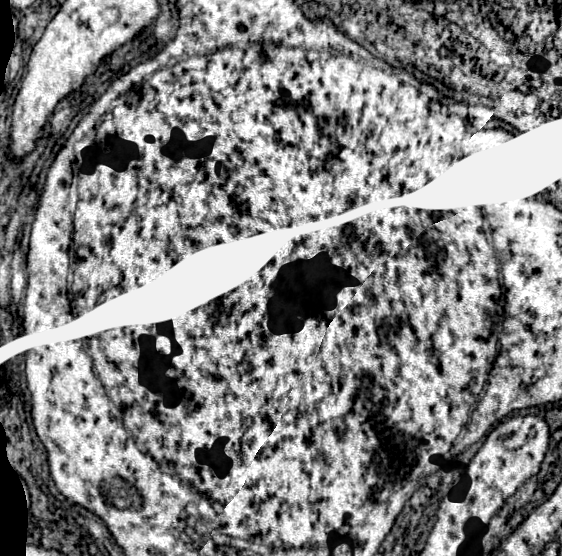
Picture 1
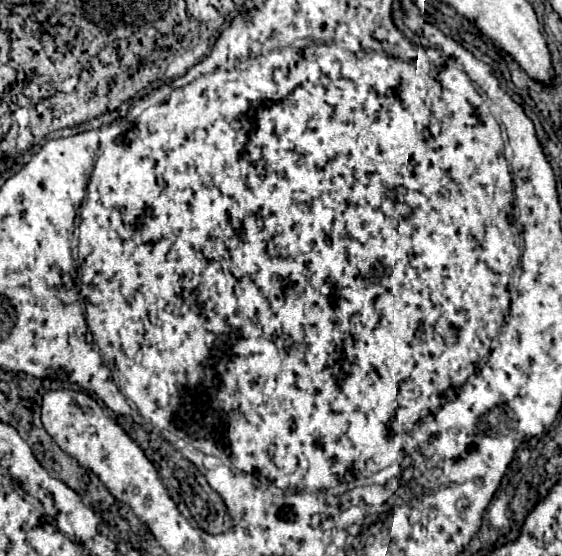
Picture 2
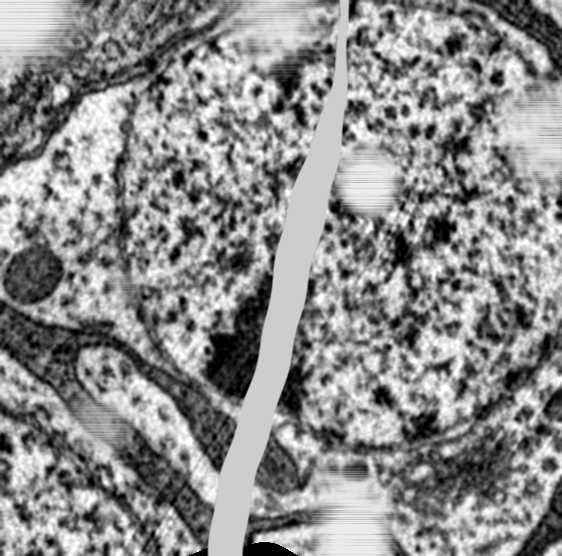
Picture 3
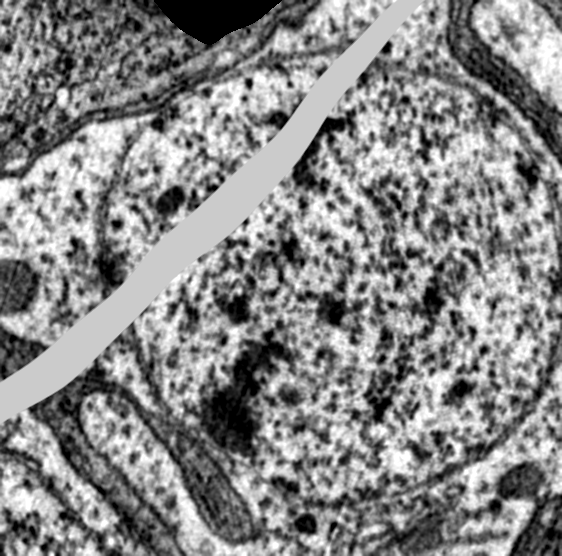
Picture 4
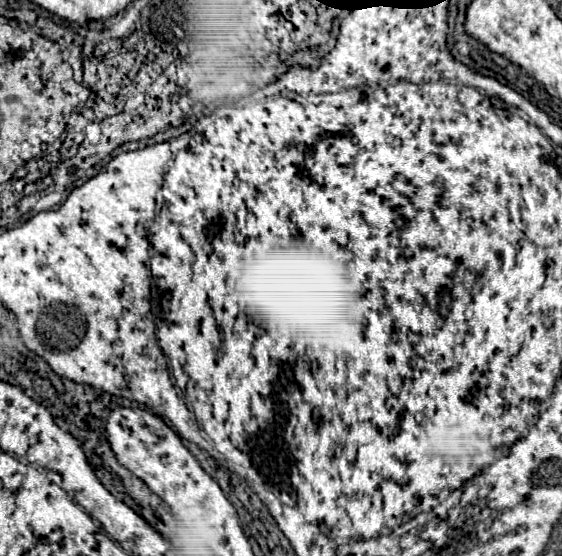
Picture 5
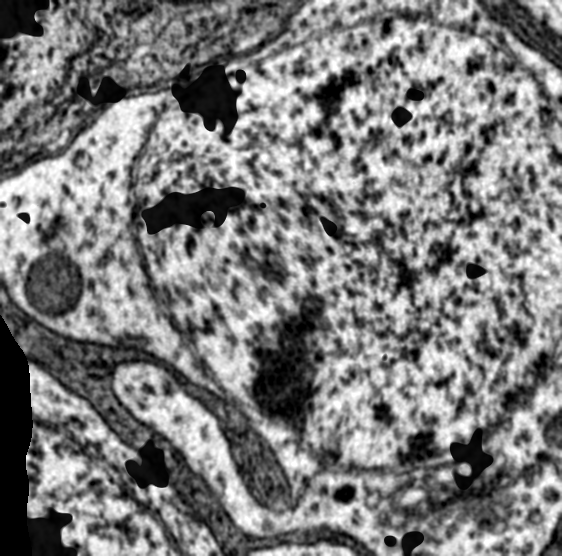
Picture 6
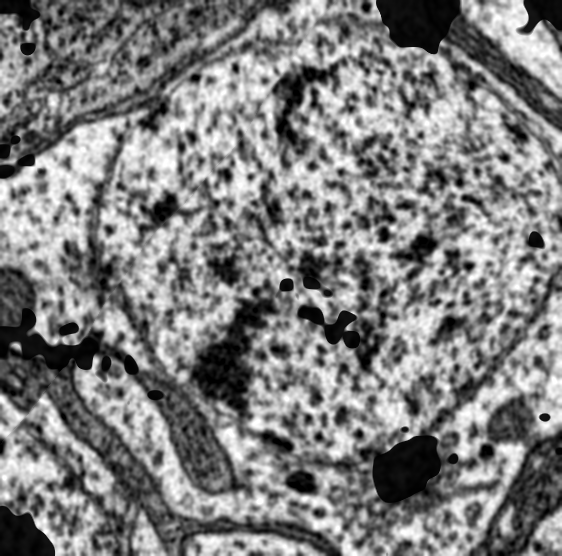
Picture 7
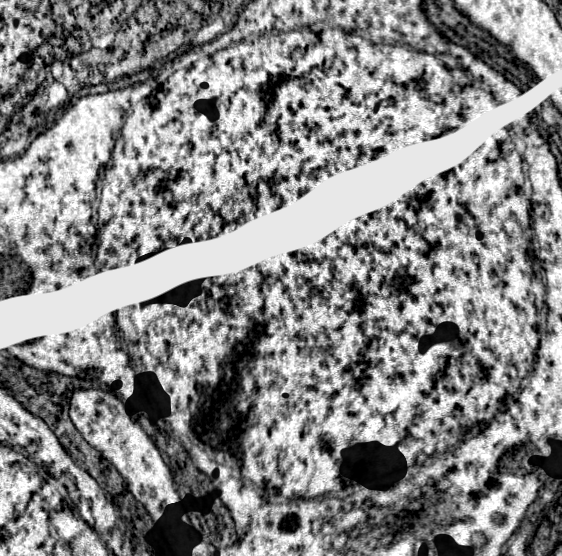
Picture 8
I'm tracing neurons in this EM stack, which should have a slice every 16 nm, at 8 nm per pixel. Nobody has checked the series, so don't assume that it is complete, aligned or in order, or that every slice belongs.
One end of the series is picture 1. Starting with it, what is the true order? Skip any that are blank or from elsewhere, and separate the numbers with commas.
1, 5, 4, 7, 2, 8, 3, 6

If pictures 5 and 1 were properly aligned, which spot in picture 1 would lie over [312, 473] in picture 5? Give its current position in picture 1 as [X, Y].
[351, 476]

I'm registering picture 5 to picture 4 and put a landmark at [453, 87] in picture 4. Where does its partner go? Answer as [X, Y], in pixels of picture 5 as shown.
[458, 89]

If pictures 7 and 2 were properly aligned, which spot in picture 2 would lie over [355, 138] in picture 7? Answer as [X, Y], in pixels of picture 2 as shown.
[316, 157]

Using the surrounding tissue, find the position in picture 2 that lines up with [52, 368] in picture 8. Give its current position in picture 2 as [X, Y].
[20, 369]

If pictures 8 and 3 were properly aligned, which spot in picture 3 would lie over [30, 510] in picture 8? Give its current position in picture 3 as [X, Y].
[49, 486]

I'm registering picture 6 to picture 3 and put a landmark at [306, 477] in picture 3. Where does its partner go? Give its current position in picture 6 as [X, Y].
[298, 498]

